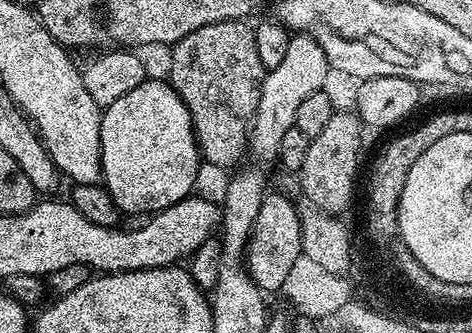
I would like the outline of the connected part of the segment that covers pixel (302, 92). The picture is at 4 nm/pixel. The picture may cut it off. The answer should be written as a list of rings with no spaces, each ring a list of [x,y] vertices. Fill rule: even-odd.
[[[307,34],[290,35],[290,47],[279,66],[267,69],[264,85],[258,98],[258,110],[252,119],[248,133],[248,152],[256,160],[268,164],[278,157],[278,146],[282,146],[282,137],[286,130],[296,127],[298,107],[310,94],[321,91],[330,77],[328,59],[322,54],[322,46],[314,42]]]

